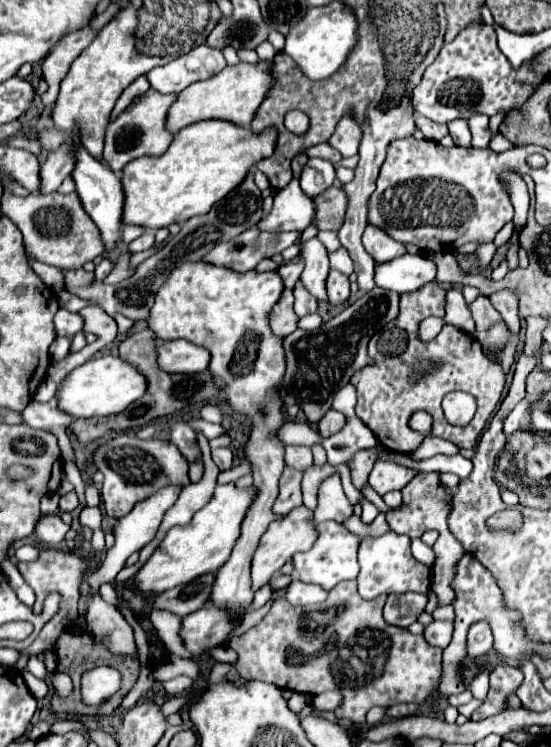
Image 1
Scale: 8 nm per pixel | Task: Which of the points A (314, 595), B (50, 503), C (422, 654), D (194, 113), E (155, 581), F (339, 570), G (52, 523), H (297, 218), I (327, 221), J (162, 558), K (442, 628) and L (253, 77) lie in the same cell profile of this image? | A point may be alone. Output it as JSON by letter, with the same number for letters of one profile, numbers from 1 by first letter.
{"A":1,"B":2,"C":3,"D":4,"E":5,"F":6,"G":7,"H":8,"I":9,"J":5,"K":10,"L":4}

